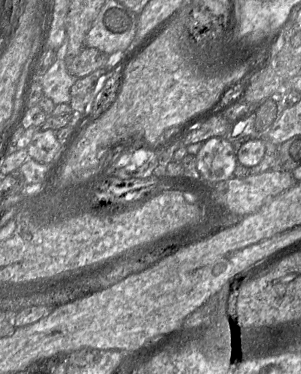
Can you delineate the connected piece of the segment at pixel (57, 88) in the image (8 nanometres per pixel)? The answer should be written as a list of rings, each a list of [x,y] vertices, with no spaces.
[[[64,44],[56,51],[55,62],[44,75],[39,77],[43,95],[51,99],[55,105],[70,104],[71,87],[79,79],[68,72],[65,59],[66,45]]]

